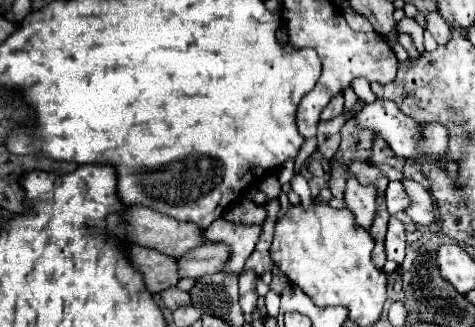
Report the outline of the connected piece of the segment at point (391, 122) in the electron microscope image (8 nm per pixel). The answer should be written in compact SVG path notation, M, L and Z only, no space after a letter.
M376 100L372 104L364 104L364 108L354 118L356 118L358 126L368 128L368 130L376 132L378 136L382 136L390 144L390 148L394 150L396 156L412 158L412 160L422 158L428 164L440 166L452 178L452 182L458 178L458 166L452 160L444 160L444 154L446 154L446 148L448 148L448 130L440 122L430 122L430 124L420 122L418 124L418 120L412 120L412 118L404 116L400 112L400 108L390 100Z

